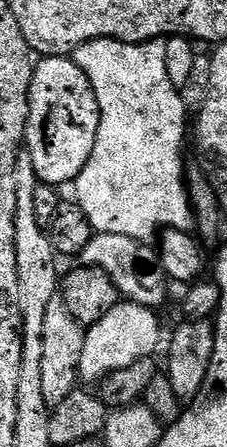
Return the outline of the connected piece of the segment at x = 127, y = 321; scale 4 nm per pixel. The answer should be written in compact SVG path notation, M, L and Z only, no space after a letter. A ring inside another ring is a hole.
M119 301L118 305L92 327L86 330L84 340L84 356L80 356L78 377L83 383L101 383L103 378L120 368L128 368L128 364L136 364L136 360L149 358L155 352L158 341L162 338L162 326L153 309L141 306L138 302Z

